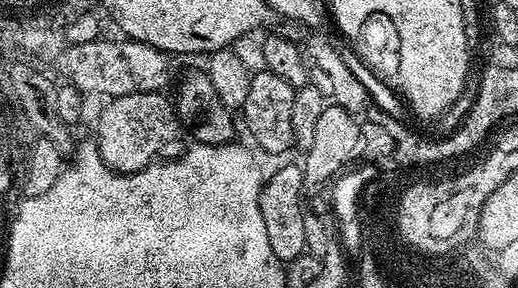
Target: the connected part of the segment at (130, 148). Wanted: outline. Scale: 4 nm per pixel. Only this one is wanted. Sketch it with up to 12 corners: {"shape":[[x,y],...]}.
{"shape":[[149,92],[112,98],[97,121],[106,166],[137,173],[179,129]]}

